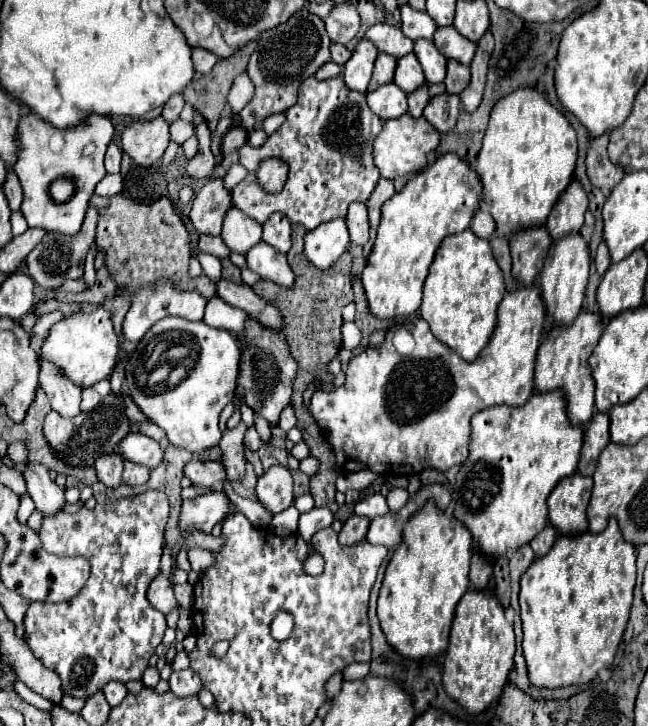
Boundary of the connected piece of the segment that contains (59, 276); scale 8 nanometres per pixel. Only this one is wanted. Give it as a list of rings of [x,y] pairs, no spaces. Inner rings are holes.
[[[89,206],[87,214],[85,214],[85,222],[83,222],[83,228],[75,234],[75,236],[63,236],[63,234],[53,234],[53,232],[47,232],[43,236],[43,240],[31,250],[31,254],[27,256],[27,272],[29,276],[43,288],[47,290],[55,290],[55,288],[61,288],[65,280],[75,280],[75,278],[81,278],[83,276],[83,260],[85,260],[85,254],[89,252],[91,244],[95,242],[95,232],[97,232],[97,208],[95,206]]]

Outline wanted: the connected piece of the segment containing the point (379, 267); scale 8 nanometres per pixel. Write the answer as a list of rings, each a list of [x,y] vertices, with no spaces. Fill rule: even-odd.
[[[443,154],[385,202],[373,252],[361,274],[369,308],[377,318],[409,316],[419,310],[423,282],[435,250],[445,236],[463,232],[471,226],[479,210],[481,190],[479,174],[465,164],[465,160],[457,158],[457,154]]]

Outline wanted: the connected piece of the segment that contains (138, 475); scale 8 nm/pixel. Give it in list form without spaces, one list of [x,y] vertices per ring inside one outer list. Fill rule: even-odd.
[[[123,462],[123,482],[129,486],[141,486],[149,480],[149,468],[135,464],[135,462]]]

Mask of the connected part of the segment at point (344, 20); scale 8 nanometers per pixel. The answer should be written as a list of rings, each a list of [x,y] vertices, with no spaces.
[[[351,2],[333,6],[333,10],[329,12],[329,16],[323,22],[327,26],[329,38],[333,42],[341,42],[341,44],[347,44],[349,40],[353,40],[359,30],[359,24],[361,24],[359,14]]]

